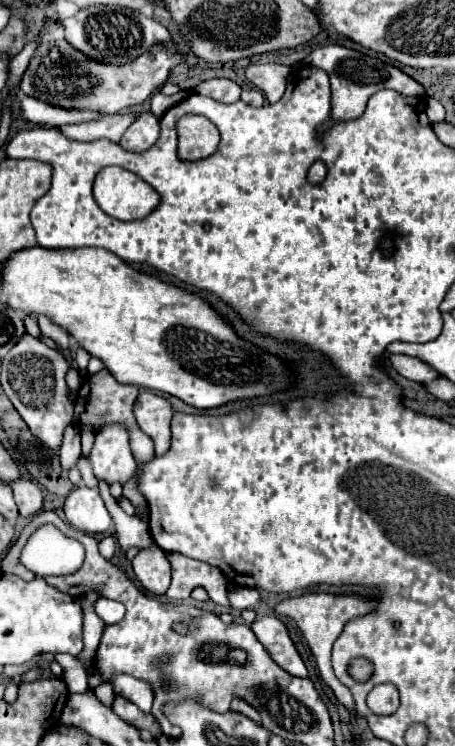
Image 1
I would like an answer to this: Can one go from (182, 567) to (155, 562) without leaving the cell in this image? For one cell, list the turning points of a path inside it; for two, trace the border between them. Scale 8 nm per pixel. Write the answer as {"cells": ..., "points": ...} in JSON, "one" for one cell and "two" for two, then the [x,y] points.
{"cells":"two","points":[[163,598],[172,582],[171,565],[168,561],[168,558],[166,557],[166,553]]}

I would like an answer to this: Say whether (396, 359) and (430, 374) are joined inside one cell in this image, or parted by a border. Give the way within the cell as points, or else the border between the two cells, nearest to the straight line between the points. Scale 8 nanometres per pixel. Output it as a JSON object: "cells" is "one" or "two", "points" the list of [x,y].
{"cells":"one","points":[[413,370]]}

